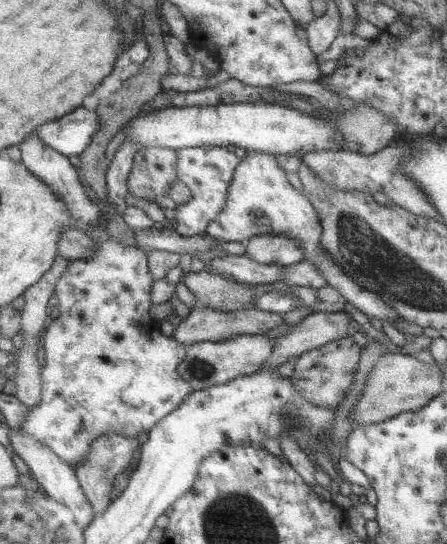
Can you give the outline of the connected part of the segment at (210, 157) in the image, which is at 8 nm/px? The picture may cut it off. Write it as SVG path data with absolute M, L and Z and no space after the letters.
M222 146L177 149L177 154L179 154L179 179L193 190L193 197L189 200L189 204L185 204L185 208L177 208L179 222L174 228L179 230L182 236L187 237L207 234L210 225L226 209L230 186L242 158Z

